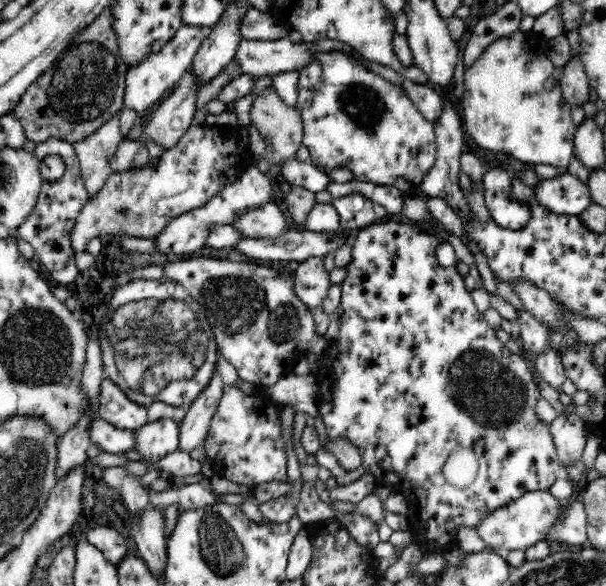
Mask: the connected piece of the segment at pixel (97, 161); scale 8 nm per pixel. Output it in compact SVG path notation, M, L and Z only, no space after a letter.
M117 111L90 135L72 144L80 160L82 177L89 196L98 191L106 176L111 173L109 161L115 154L116 146L125 140L121 131L120 114L121 111Z

